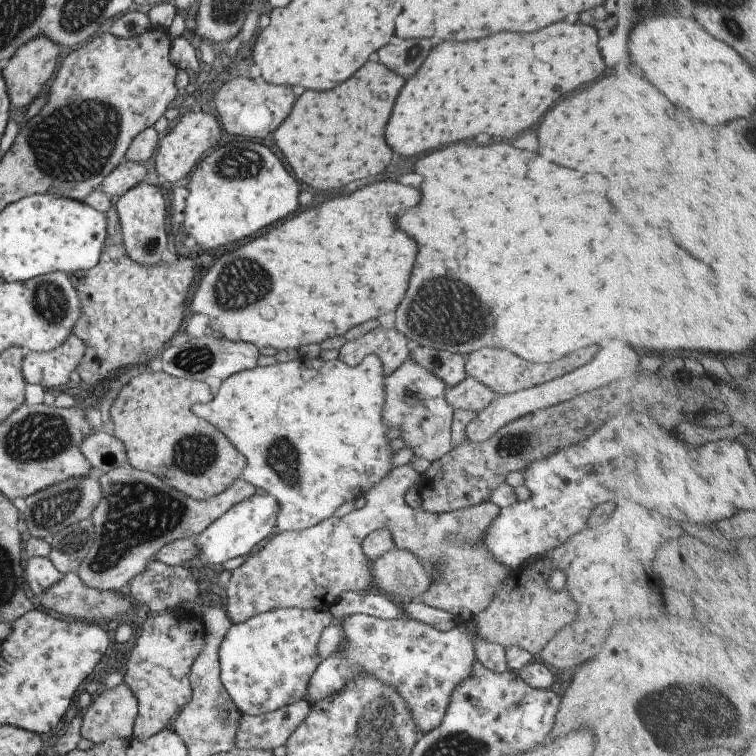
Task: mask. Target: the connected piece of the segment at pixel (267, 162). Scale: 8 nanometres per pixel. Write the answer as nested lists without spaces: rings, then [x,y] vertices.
[[[237,140],[213,150],[195,167],[185,188],[189,193],[176,227],[185,228],[187,236],[193,236],[205,250],[251,238],[269,224],[291,216],[299,206],[295,178],[269,148],[251,140]]]

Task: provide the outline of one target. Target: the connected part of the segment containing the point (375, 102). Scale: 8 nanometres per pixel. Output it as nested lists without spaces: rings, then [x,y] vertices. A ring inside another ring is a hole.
[[[365,62],[349,80],[333,90],[305,90],[293,104],[289,116],[273,132],[275,146],[293,176],[307,186],[329,192],[347,182],[369,178],[391,162],[383,128],[403,80],[379,62]]]

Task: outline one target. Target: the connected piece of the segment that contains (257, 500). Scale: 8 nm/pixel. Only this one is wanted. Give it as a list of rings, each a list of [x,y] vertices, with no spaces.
[[[255,494],[234,504],[227,512],[216,518],[205,530],[195,536],[194,543],[198,546],[198,556],[203,563],[221,565],[236,556],[248,555],[249,550],[267,538],[275,530],[278,502],[270,494]]]

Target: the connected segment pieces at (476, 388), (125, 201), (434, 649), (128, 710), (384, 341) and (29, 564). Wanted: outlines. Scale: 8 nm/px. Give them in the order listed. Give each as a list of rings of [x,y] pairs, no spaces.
[[[466,376],[445,391],[445,400],[453,410],[471,410],[471,412],[484,409],[495,396],[497,394],[489,387],[470,376]]]
[[[147,180],[139,181],[117,199],[115,210],[127,256],[145,266],[159,263],[161,255],[164,254],[163,251],[166,250],[165,202],[163,202],[159,186],[150,184]]]
[[[353,613],[339,620],[342,620],[346,646],[342,647],[339,653],[331,654],[324,661],[319,662],[317,668],[312,672],[312,676],[308,678],[304,701],[310,704],[332,697],[332,694],[339,692],[349,683],[349,679],[361,675],[371,675],[378,681],[391,685],[404,698],[421,735],[437,726],[441,717],[444,717],[452,688],[461,680],[470,677],[472,666],[476,665],[477,660],[474,656],[474,644],[472,643],[476,621],[457,622],[454,627],[444,632],[414,619],[387,619],[384,615],[374,617],[363,613]]]
[[[122,682],[111,690],[99,689],[82,714],[80,738],[91,740],[94,745],[100,745],[111,739],[126,739],[132,736],[132,726],[136,717],[137,703],[129,687]]]
[[[377,327],[351,342],[345,342],[339,348],[339,360],[349,366],[357,366],[365,356],[377,355],[386,377],[408,358],[410,352],[405,342],[406,338],[395,328]]]
[[[31,556],[25,562],[23,583],[29,586],[29,590],[33,592],[35,598],[37,598],[39,592],[47,590],[49,586],[53,586],[61,578],[62,575],[55,570],[55,566],[46,557]]]

